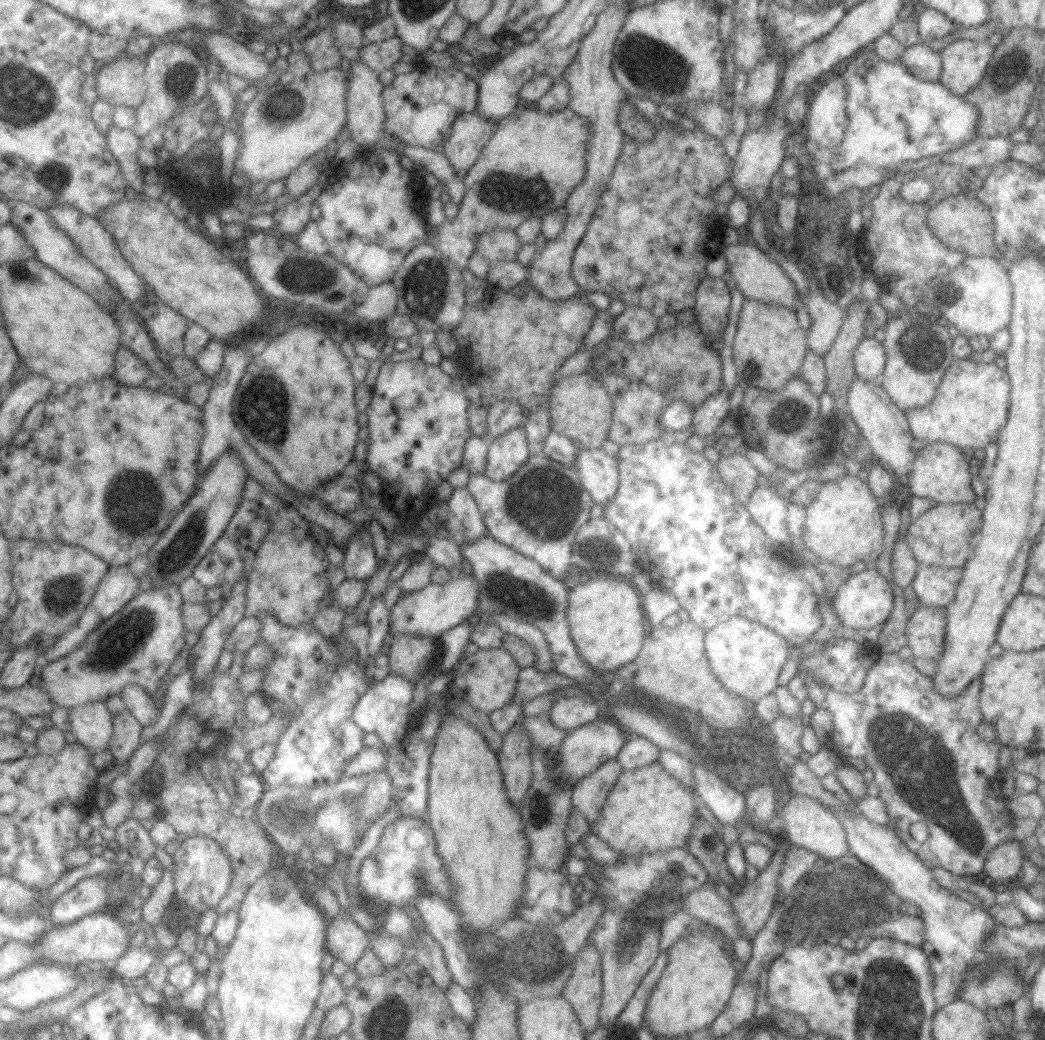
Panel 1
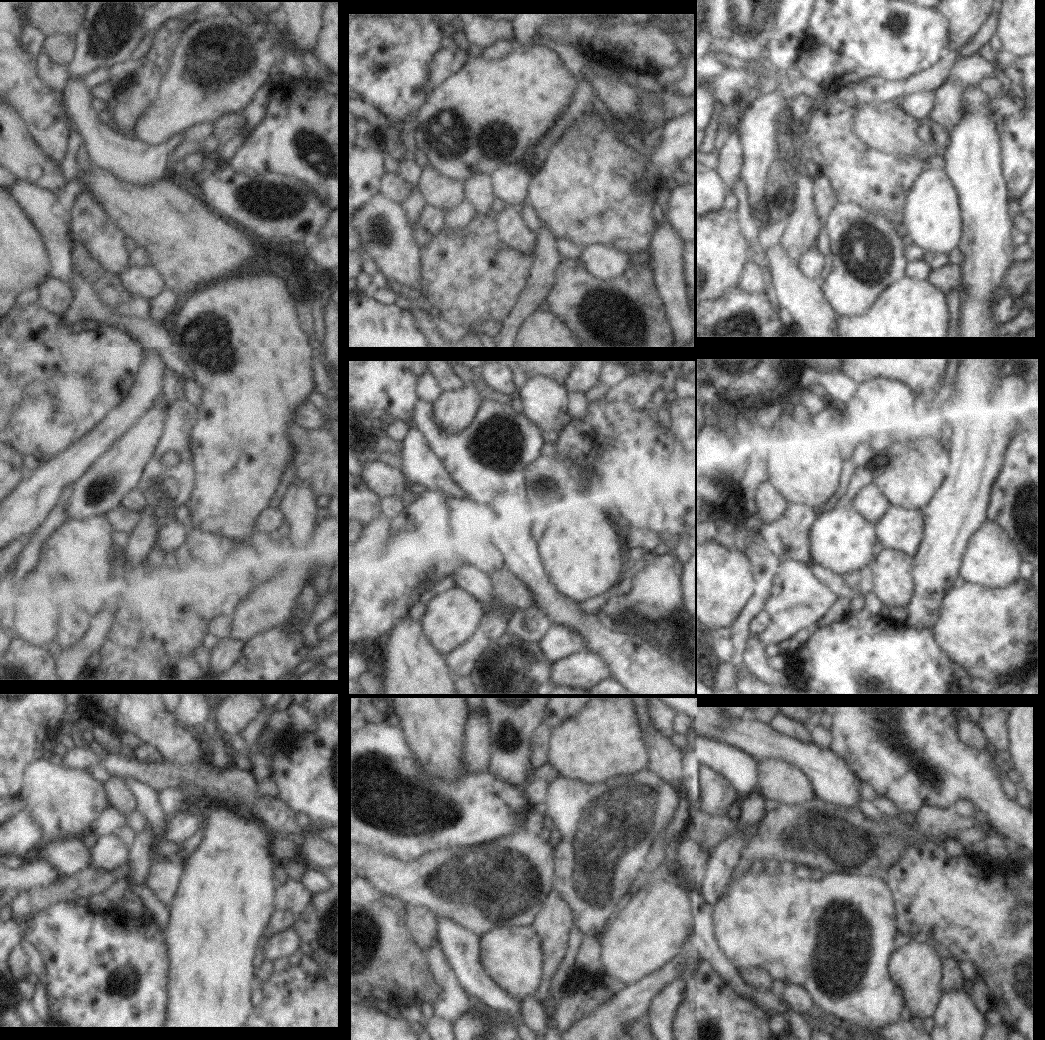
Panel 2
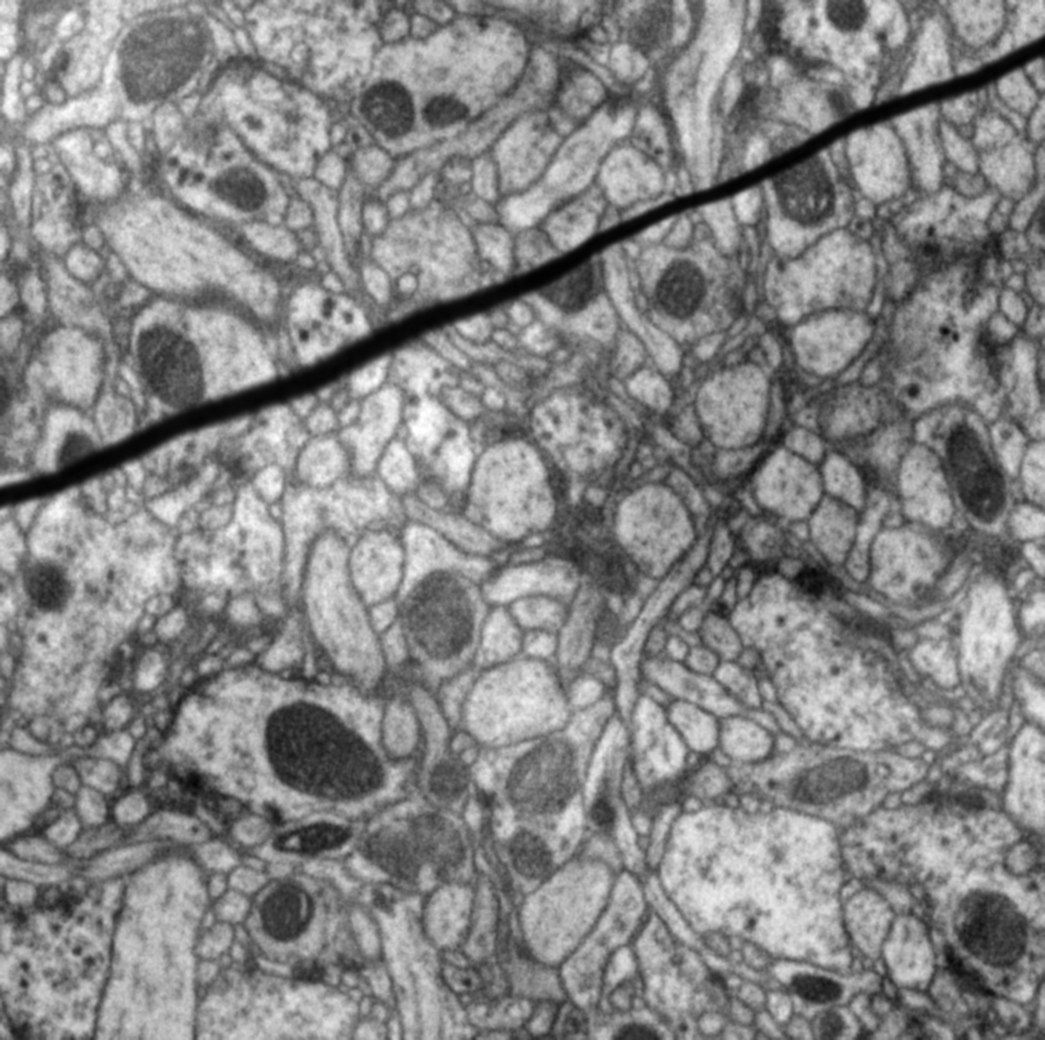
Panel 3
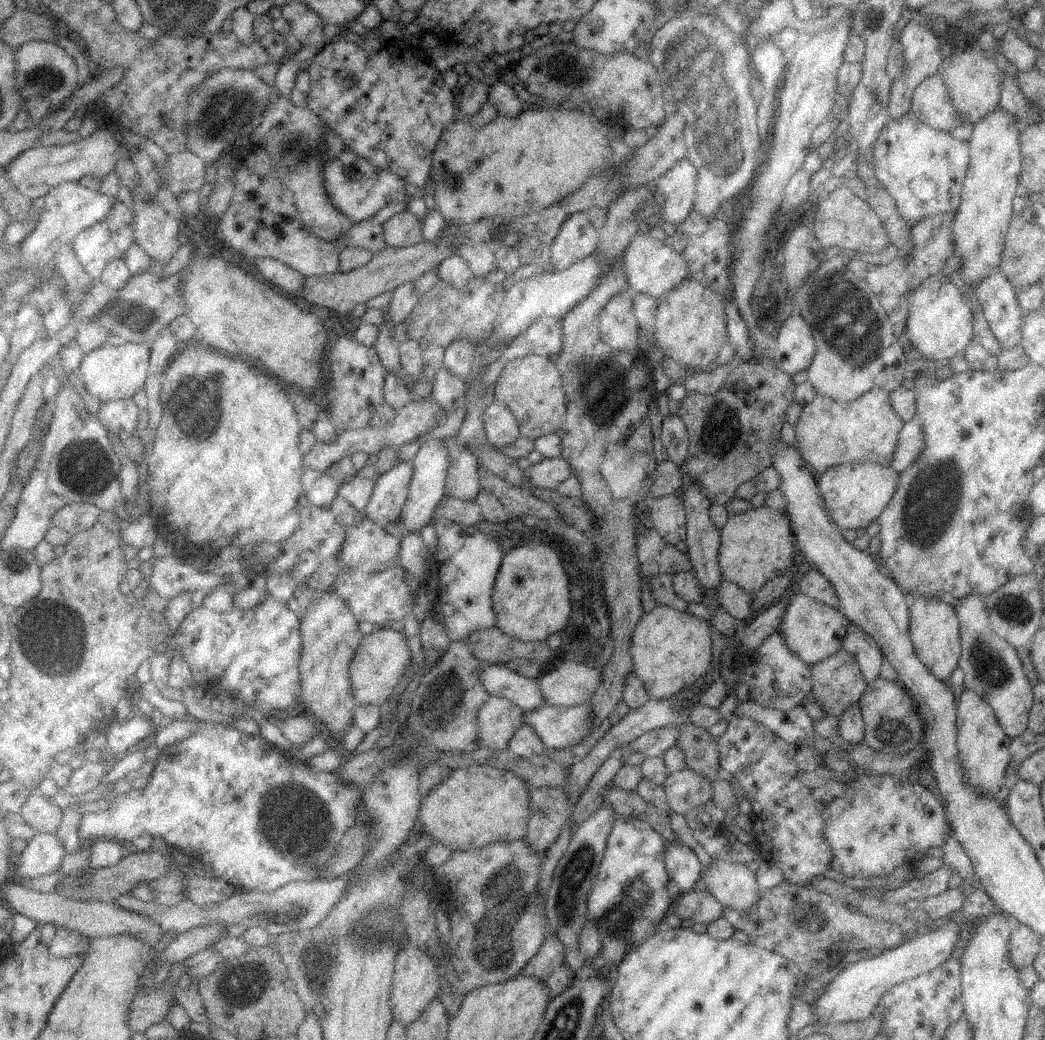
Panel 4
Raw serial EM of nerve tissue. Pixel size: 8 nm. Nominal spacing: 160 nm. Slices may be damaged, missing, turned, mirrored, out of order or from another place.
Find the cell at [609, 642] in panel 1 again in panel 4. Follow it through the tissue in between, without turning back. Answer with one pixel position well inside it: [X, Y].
[530, 594]

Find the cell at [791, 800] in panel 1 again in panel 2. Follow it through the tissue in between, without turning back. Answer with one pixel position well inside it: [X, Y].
[782, 783]

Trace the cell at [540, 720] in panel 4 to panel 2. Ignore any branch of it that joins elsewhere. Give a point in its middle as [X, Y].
[581, 671]

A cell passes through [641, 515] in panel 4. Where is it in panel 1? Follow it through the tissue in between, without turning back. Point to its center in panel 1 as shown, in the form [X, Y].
[768, 510]

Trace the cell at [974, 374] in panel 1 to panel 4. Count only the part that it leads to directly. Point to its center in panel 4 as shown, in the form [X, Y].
[829, 433]

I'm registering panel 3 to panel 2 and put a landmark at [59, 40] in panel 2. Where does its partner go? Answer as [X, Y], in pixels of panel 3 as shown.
[2, 25]

